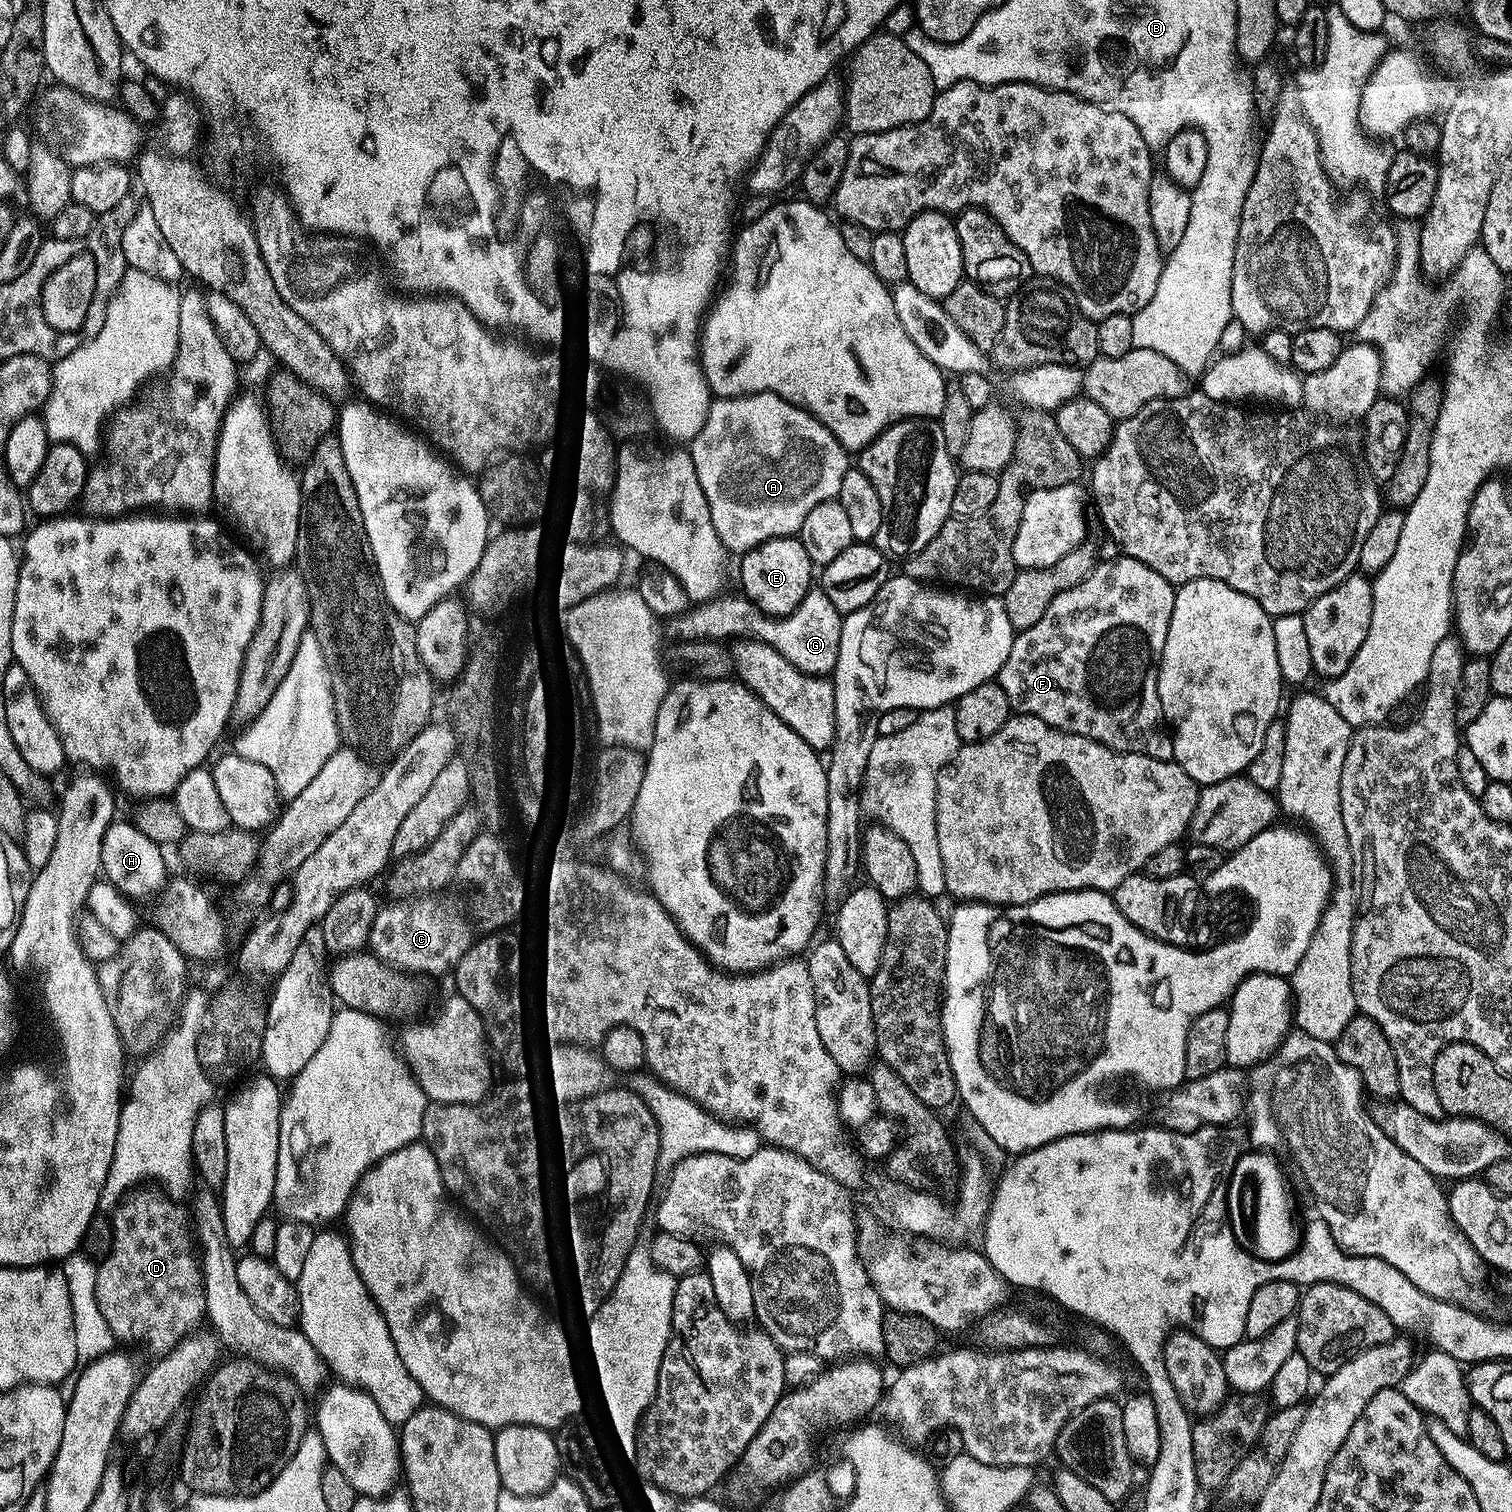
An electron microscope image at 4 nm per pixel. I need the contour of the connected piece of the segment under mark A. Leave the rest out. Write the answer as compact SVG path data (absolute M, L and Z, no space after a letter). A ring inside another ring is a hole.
M755 392L749 396L737 396L731 401L732 409L728 412L728 421L724 424L724 440L728 443L728 453L724 456L724 468L722 464L722 484L726 489L727 499L732 499L732 532L736 535L736 540L741 544L741 549L756 550L761 545L767 544L769 540L783 540L797 535L796 532L808 520L808 515L815 513L821 504L835 501L839 497L840 491L844 488L844 481L849 475L848 459L850 453L847 448L843 448L838 442L838 438L826 427L817 416L811 412L800 408L796 404L791 404L787 397L779 396L773 392Z

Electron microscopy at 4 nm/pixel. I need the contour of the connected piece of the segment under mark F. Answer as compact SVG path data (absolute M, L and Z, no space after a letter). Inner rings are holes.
M1123 554L1117 556L1117 560L1108 560L1105 564L1104 561L1097 563L1082 582L1078 582L1070 590L1062 590L1062 594L1058 594L1054 598L1054 602L1050 602L1050 606L1046 606L1046 614L1042 614L1042 618L1038 618L1038 622L1034 622L1034 626L1015 633L1009 657L1006 658L998 675L998 682L1002 686L1002 690L1006 690L1006 698L1010 702L1013 713L1037 716L1051 728L1085 736L1094 742L1105 744L1107 748L1112 748L1115 752L1137 752L1146 754L1150 758L1171 760L1172 737L1169 729L1162 723L1160 699L1158 698L1158 670L1162 650L1166 646L1166 630L1170 630L1170 614L1174 614L1176 588L1166 578L1162 578L1162 574L1158 574L1158 570L1146 566L1141 560L1135 560Z

